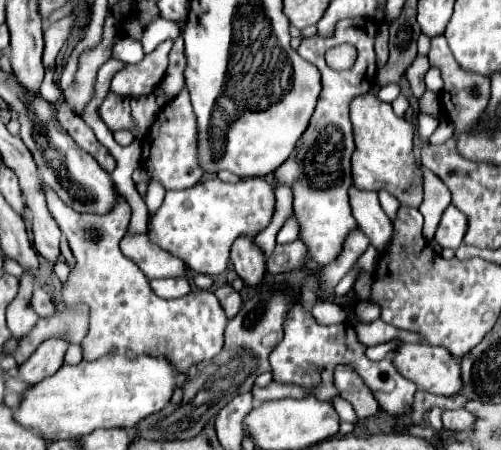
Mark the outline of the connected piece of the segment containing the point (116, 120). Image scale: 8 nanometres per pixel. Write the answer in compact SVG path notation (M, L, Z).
M109 93L107 99L103 101L99 113L101 113L101 119L105 121L105 125L111 131L126 129L133 132L133 129L135 129L127 97L115 97L115 93Z

